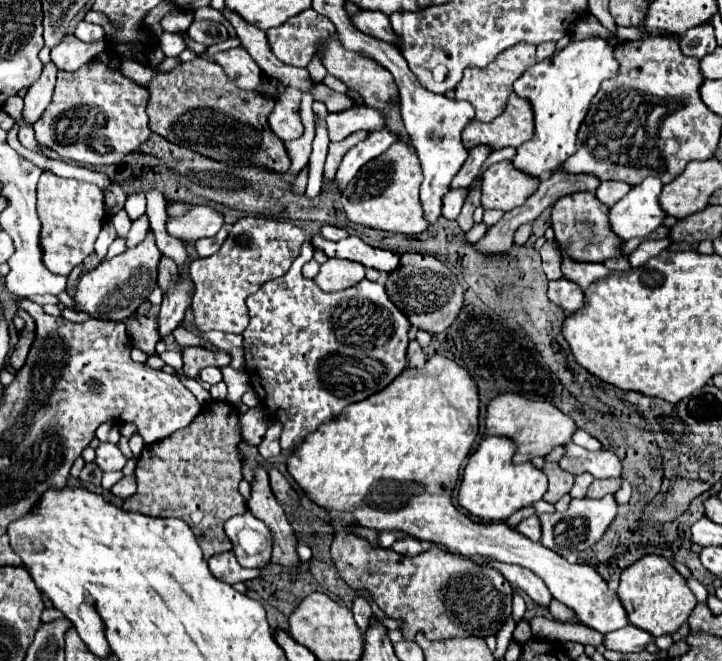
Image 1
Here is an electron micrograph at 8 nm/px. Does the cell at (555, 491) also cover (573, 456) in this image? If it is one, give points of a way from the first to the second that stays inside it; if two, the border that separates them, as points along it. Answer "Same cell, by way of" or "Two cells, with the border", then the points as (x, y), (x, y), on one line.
Two cells, with the border (557, 462), (562, 471), (567, 471), (569, 472), (569, 474), (575, 476)

